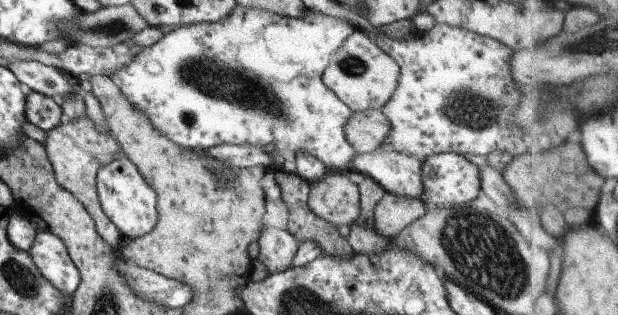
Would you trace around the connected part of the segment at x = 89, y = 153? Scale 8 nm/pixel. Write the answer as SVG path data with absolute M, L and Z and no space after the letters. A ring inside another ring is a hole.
M85 114L82 118L73 121L62 119L60 126L46 133L45 143L42 144L56 182L85 208L95 224L98 236L109 243L109 246L117 248L121 235L111 220L102 212L94 179L99 168L107 165L117 156L123 155L121 148L114 142L109 132L107 135L98 134Z

